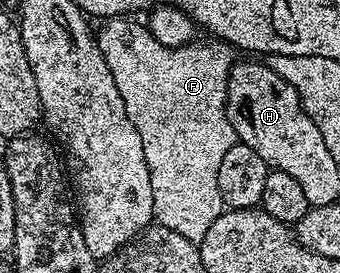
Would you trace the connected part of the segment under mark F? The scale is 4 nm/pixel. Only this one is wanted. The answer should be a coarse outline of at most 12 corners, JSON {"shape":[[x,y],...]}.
{"shape":[[96,33],[142,135],[155,224],[199,243],[226,208],[233,50]]}

